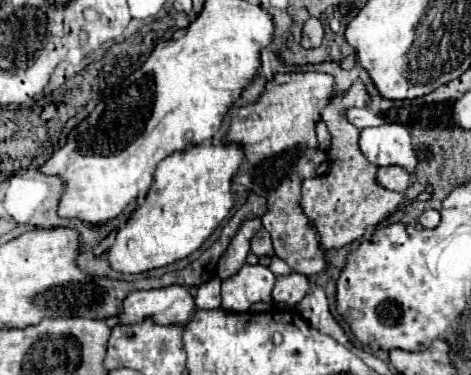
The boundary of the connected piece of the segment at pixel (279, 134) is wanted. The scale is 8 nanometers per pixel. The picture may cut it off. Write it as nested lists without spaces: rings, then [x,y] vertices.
[[[274,74],[256,104],[246,104],[236,110],[224,138],[226,144],[238,144],[244,152],[234,182],[240,182],[246,190],[268,200],[268,212],[260,220],[272,236],[276,256],[282,258],[292,272],[306,276],[322,272],[326,262],[322,258],[324,252],[318,248],[314,228],[306,222],[306,216],[300,216],[298,194],[302,178],[316,176],[316,168],[328,162],[328,152],[316,142],[314,122],[320,120],[320,106],[332,98],[332,84],[334,78],[328,74]]]

